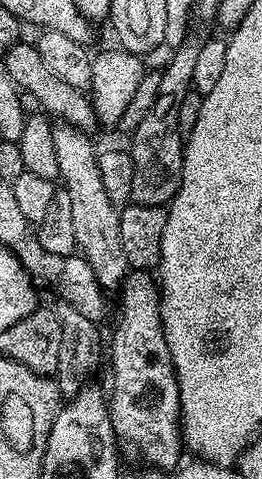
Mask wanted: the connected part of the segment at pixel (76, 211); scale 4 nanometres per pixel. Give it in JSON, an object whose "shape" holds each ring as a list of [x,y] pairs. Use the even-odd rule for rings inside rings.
{"shape":[[[61,123],[53,130],[55,155],[59,158],[59,181],[71,197],[72,222],[75,227],[76,248],[80,256],[95,271],[101,288],[116,290],[129,272],[127,255],[123,255],[123,242],[119,239],[119,209],[108,198],[103,187],[102,176],[97,162],[99,149],[93,146],[88,132],[76,129],[74,125]]]}

